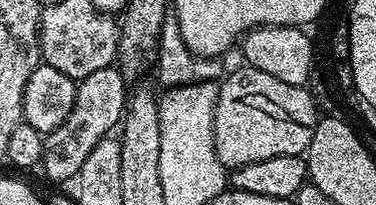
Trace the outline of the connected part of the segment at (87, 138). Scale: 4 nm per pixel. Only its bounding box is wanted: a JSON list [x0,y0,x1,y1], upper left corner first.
[40,65,130,182]

